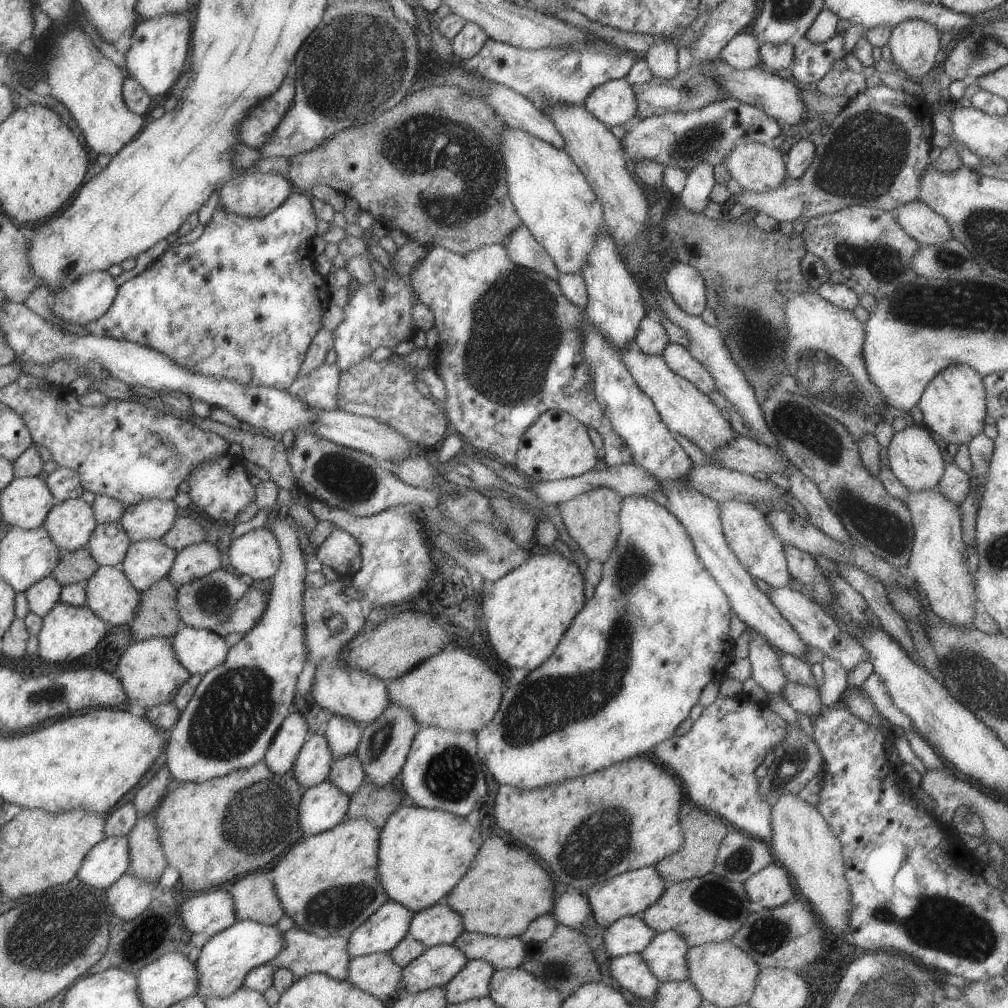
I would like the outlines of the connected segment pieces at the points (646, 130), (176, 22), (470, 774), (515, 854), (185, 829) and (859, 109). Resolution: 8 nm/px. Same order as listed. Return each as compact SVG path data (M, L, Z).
M721 100L713 102L701 110L693 112L677 112L677 114L661 114L649 116L645 120L635 120L627 126L627 134L621 140L627 158L637 160L655 160L663 166L673 166L689 172L701 162L709 162L713 166L721 164L725 156L737 146L737 142L755 142L755 144L771 144L783 130L775 118L767 116L763 110L743 104L739 100Z
M165 14L151 20L139 20L133 28L131 46L125 54L125 74L141 84L151 96L169 96L177 78L185 72L191 52L191 26L187 14Z
M435 726L421 728L413 738L401 776L403 790L413 800L413 806L425 810L443 810L465 818L471 810L479 810L485 804L487 772L477 736L471 732L449 732Z
M495 836L481 844L473 866L467 870L467 874L463 874L463 880L457 882L457 886L449 892L449 896L443 902L461 916L465 932L509 940L509 938L519 938L535 918L553 912L555 906L553 894L555 890L549 874L523 848L515 848L507 844L503 838Z
M265 762L229 772L227 776L207 780L203 784L185 784L177 780L169 782L165 796L153 810L167 864L179 872L181 884L195 892L211 892L235 876L247 876L251 872L263 870L267 862L271 862L275 856L283 856L297 840L303 838L299 828L301 796L303 788L291 770L285 774L273 774Z
M885 84L865 88L861 94L851 96L847 106L833 116L825 132L827 138L821 138L811 166L797 180L787 176L777 190L741 190L731 196L733 206L753 208L757 214L771 216L777 224L793 222L799 216L819 218L851 206L895 212L901 204L919 198L919 180L931 166L931 116L929 104L915 96L913 90L891 90Z

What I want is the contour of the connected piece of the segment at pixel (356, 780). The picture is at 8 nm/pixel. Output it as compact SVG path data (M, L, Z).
M353 754L343 758L333 758L327 782L333 782L341 792L351 796L365 782L365 776L367 774L363 772L361 760L357 758L357 754Z

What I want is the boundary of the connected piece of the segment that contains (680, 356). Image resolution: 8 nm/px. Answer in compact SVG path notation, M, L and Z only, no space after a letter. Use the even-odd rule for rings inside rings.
M667 344L663 350L663 360L665 364L679 374L681 378L689 380L691 384L695 384L697 390L701 390L703 394L711 394L715 392L715 384L711 374L699 364L699 360L695 360L687 348L683 348L681 344Z

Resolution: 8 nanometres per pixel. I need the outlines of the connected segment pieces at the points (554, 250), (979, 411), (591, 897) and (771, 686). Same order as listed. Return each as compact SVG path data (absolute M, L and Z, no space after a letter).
M503 126L499 132L499 152L505 166L509 196L521 218L521 226L545 248L561 274L579 274L587 252L595 246L599 226L605 224L603 206L591 190L591 184L587 184L565 150L529 136L525 130Z
M965 364L943 368L929 384L925 386L921 400L917 402L919 410L923 412L923 426L931 432L937 432L945 444L953 442L955 446L969 444L973 436L983 432L983 418L987 416L985 408L985 388L983 388L983 376Z
M647 866L647 868L641 868L641 870L633 870L633 872L623 872L623 874L615 876L615 878L611 878L611 880L605 880L603 884L591 886L589 890L585 890L585 894L587 894L587 900L589 900L591 908L593 908L595 922L601 928L607 928L619 918L635 916L635 914L641 916L647 910L647 906L653 906L663 896L665 888L667 888L667 884L659 876L657 868Z
M745 626L745 632L749 634L749 658L747 660L751 662L751 678L769 694L769 698L781 696L783 686L789 680L783 674L783 668L781 668L779 658L775 656L775 650L765 638L761 638L759 632L753 632L747 626Z

